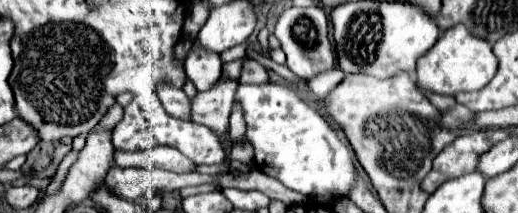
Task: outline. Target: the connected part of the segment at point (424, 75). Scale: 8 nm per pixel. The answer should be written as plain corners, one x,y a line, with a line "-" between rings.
458,25
458,27
452,27
450,31
444,31
438,37
436,45
418,59
416,85
422,91
454,97
456,93
462,93
462,91
482,89
496,75
496,67
498,67
498,59
494,59
492,45
486,43
484,39
474,39
474,35
466,31
466,27

